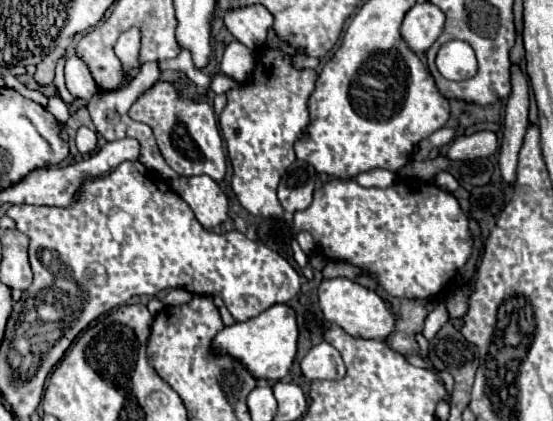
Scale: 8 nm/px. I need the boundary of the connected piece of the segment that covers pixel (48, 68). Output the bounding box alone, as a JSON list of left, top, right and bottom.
[33,47,65,85]

